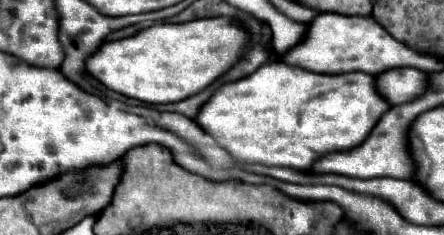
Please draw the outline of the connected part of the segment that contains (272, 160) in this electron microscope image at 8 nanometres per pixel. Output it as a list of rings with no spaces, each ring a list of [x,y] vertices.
[[[282,60],[260,66],[254,74],[224,84],[200,110],[196,122],[238,160],[246,164],[266,166],[290,166],[310,170],[314,162],[330,152],[346,152],[360,146],[376,122],[392,108],[392,104],[380,96],[376,76],[364,72],[348,74],[316,74],[298,66],[290,66]]]

